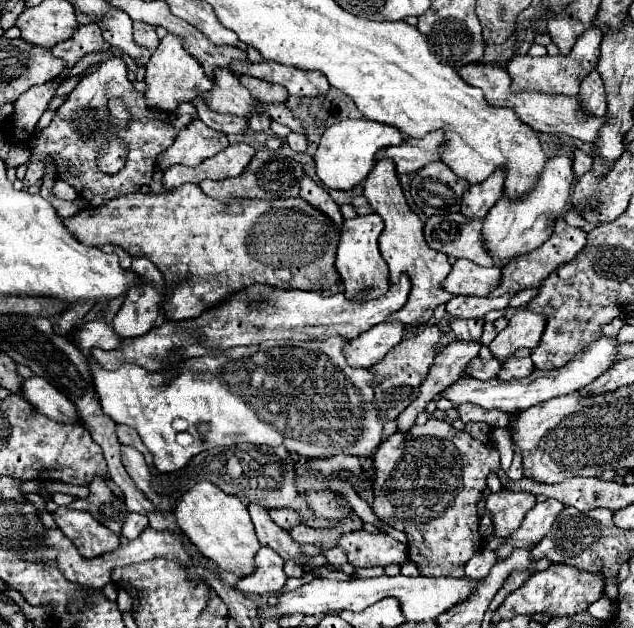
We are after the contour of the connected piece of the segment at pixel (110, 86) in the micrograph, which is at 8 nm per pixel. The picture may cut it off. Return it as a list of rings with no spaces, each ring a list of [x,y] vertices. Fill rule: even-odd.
[[[113,57],[109,61],[103,61],[93,73],[85,73],[83,79],[77,83],[77,87],[67,95],[67,101],[57,109],[53,121],[43,129],[35,129],[35,133],[29,139],[31,157],[27,161],[27,173],[23,177],[23,185],[25,187],[35,185],[43,177],[47,161],[53,161],[57,179],[69,183],[91,205],[101,205],[115,197],[137,193],[143,185],[149,185],[151,175],[155,171],[157,155],[163,153],[167,147],[171,147],[179,129],[185,127],[189,121],[191,121],[189,115],[169,113],[167,117],[167,113],[157,113],[149,109],[145,105],[143,93],[133,89],[131,81],[127,79],[127,67],[123,59]],[[111,97],[121,97],[133,115],[133,121],[119,131],[129,143],[127,165],[119,175],[105,175],[95,165],[101,137],[105,137],[105,133],[109,131],[107,101]]]

